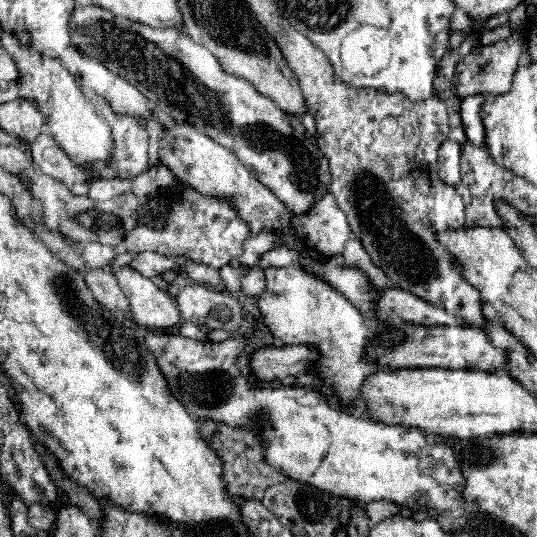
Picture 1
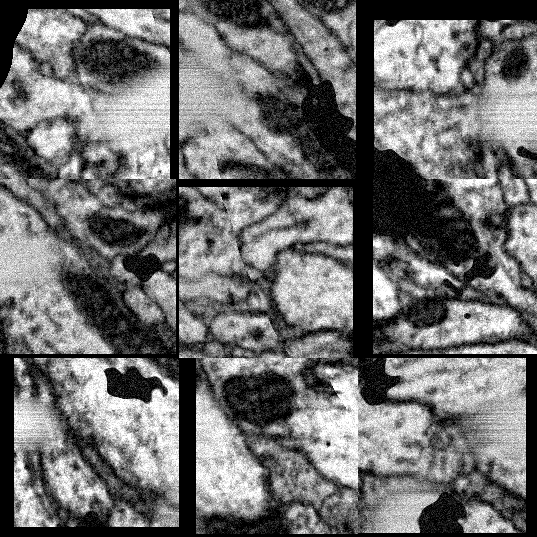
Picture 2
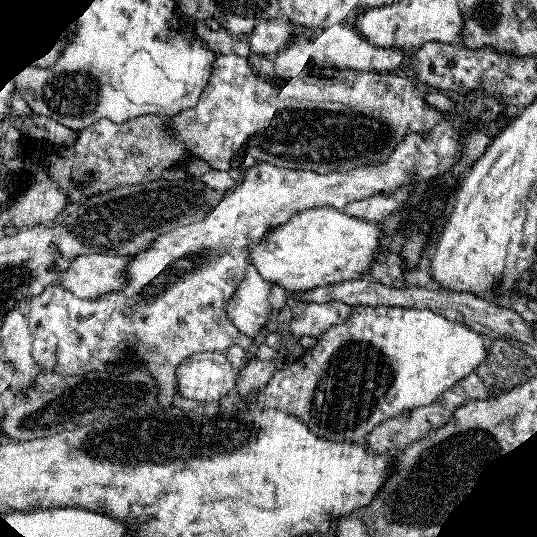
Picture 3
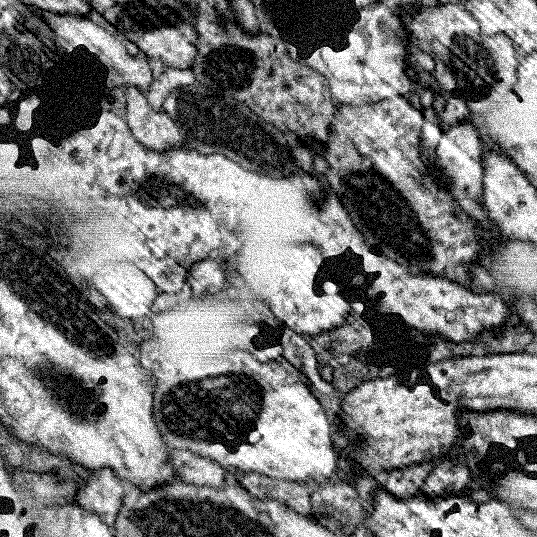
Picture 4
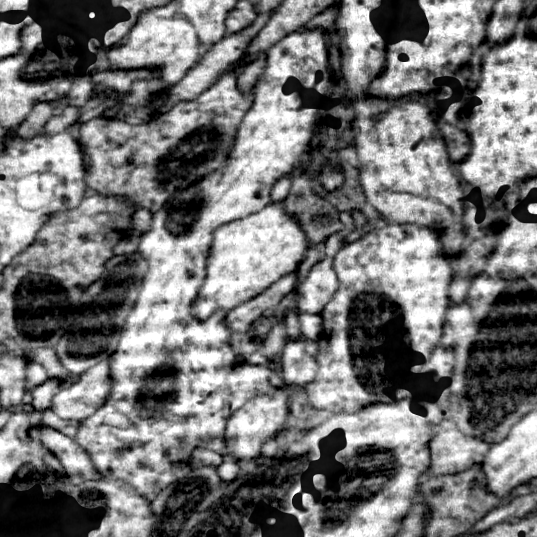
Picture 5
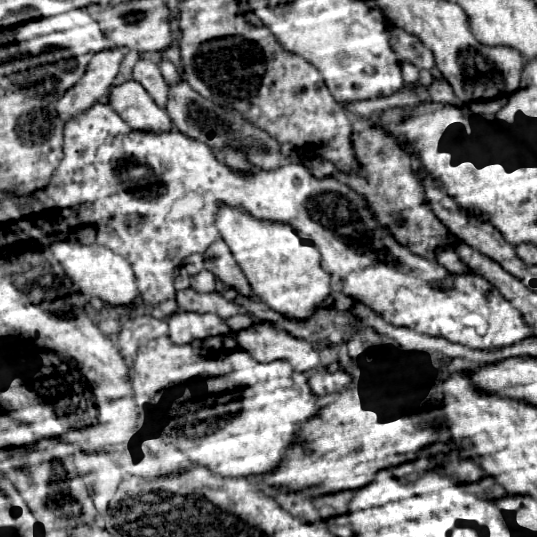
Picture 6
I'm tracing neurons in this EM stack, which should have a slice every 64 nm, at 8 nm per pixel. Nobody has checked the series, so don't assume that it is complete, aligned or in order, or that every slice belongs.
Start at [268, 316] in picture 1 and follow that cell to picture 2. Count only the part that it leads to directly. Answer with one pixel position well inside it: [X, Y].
[313, 291]

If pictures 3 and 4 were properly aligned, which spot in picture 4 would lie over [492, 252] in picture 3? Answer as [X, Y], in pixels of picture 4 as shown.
[414, 425]

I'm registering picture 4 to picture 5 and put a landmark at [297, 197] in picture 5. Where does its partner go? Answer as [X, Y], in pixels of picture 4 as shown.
[348, 319]

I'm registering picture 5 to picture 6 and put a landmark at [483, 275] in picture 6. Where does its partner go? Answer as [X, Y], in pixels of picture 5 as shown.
[257, 60]

